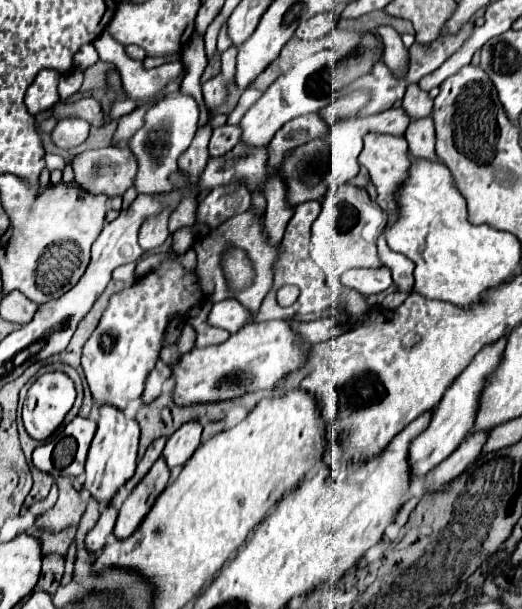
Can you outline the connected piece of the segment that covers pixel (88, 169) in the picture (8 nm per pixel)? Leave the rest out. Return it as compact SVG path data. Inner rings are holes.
M126 146L86 150L72 162L78 186L88 194L122 196L134 182L136 162Z

